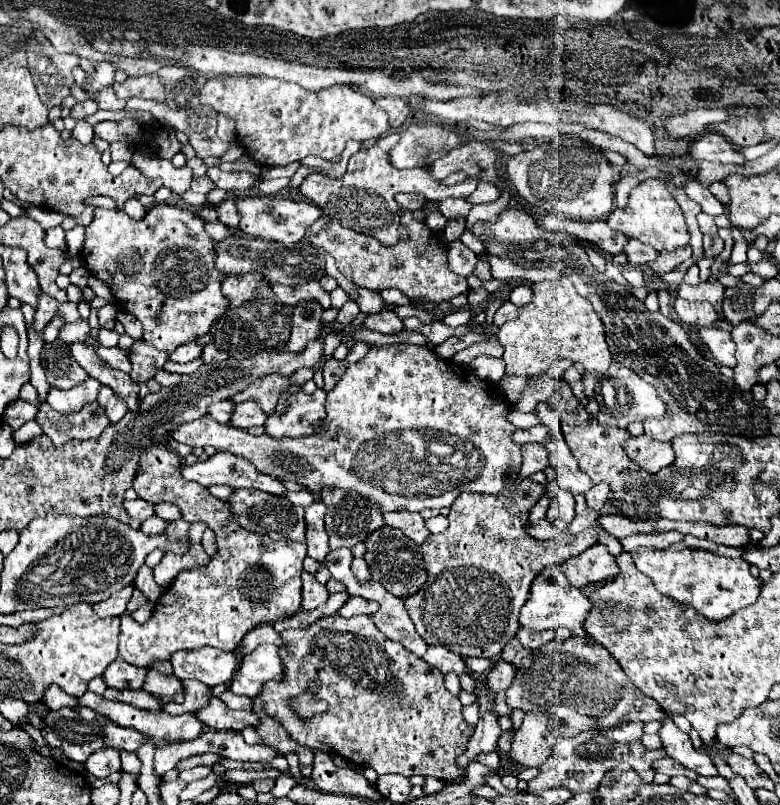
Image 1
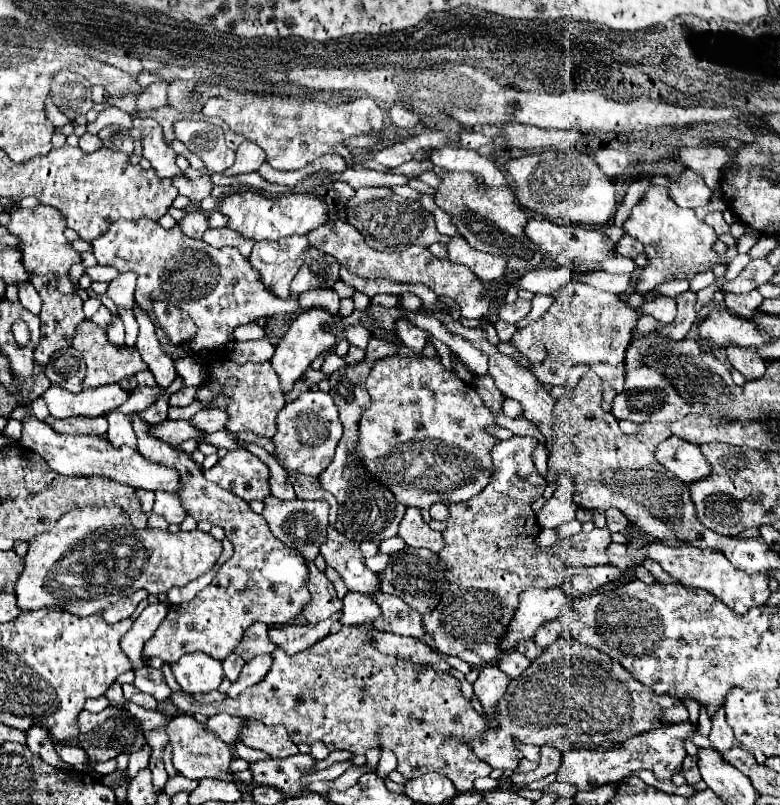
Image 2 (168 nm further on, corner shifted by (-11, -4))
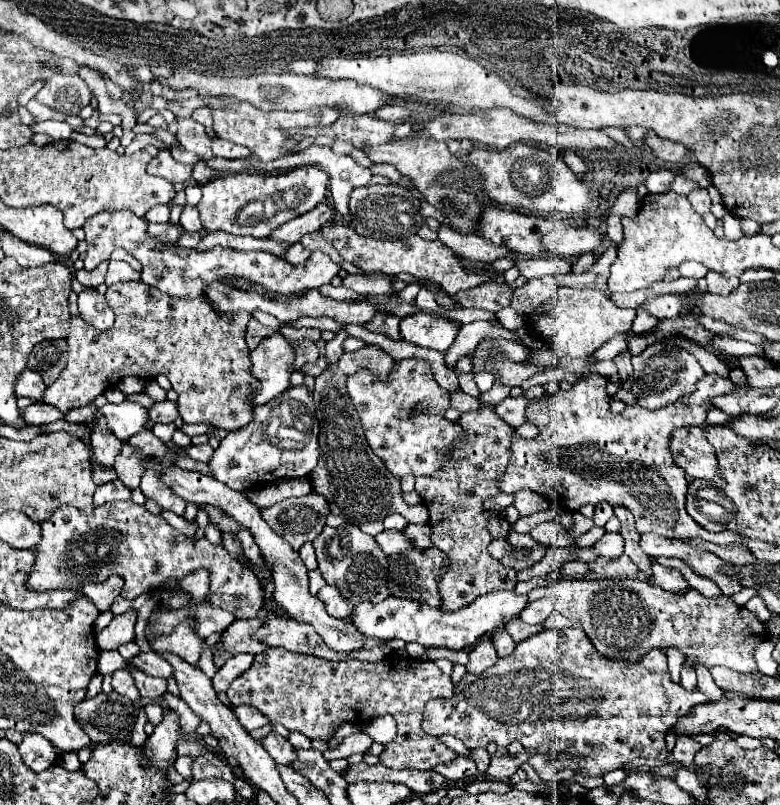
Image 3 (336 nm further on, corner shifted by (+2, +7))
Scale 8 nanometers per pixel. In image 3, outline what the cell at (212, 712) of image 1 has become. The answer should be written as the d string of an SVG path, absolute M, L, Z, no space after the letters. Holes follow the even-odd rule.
M271 731L267 737L263 737L261 743L263 743L265 751L267 751L267 753L275 759L275 763L279 763L279 765L289 765L289 763L295 759L295 749L293 749L293 745L291 745L285 737L281 737L279 733L275 733L275 731Z

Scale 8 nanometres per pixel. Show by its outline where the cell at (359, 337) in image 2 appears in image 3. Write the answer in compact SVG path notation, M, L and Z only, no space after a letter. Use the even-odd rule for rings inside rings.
M341 329L341 331L337 331L335 339L331 339L331 341L327 343L327 347L325 347L325 357L327 357L329 363L335 363L335 359L339 359L339 357L343 355L343 341L345 341L345 339L347 339L347 331Z

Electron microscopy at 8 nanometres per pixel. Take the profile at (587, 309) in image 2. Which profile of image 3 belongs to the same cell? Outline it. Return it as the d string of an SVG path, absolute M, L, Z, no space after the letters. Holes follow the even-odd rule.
M559 287L549 303L537 307L527 317L527 329L531 335L543 339L545 343L551 341L551 349L559 357L559 367L563 371L593 373L593 367L597 363L593 359L593 353L605 341L621 333L627 333L631 329L633 317L635 317L635 309L621 309L599 291Z

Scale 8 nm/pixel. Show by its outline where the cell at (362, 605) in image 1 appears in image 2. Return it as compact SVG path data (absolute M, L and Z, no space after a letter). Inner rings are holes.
M348 592L344 596L344 608L342 608L342 616L340 616L340 624L372 624L380 614L380 606L364 596L364 594L354 594Z

